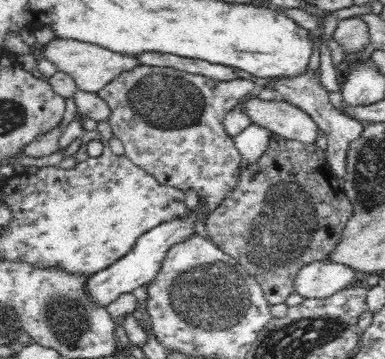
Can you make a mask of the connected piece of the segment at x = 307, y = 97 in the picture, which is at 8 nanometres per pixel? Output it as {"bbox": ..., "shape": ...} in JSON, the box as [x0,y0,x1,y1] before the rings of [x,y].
{"bbox":[267,69,365,183],"shape":[[[314,69],[314,71],[306,71],[302,75],[293,76],[285,80],[269,84],[267,87],[272,87],[277,92],[278,99],[288,101],[292,105],[304,110],[310,117],[318,124],[319,129],[324,131],[328,141],[326,149],[326,162],[329,165],[329,171],[332,176],[336,176],[342,183],[346,177],[346,155],[350,143],[354,139],[358,139],[360,134],[364,131],[365,123],[352,119],[346,114],[342,114],[335,103],[330,102],[327,89],[321,82],[321,71]]]}

